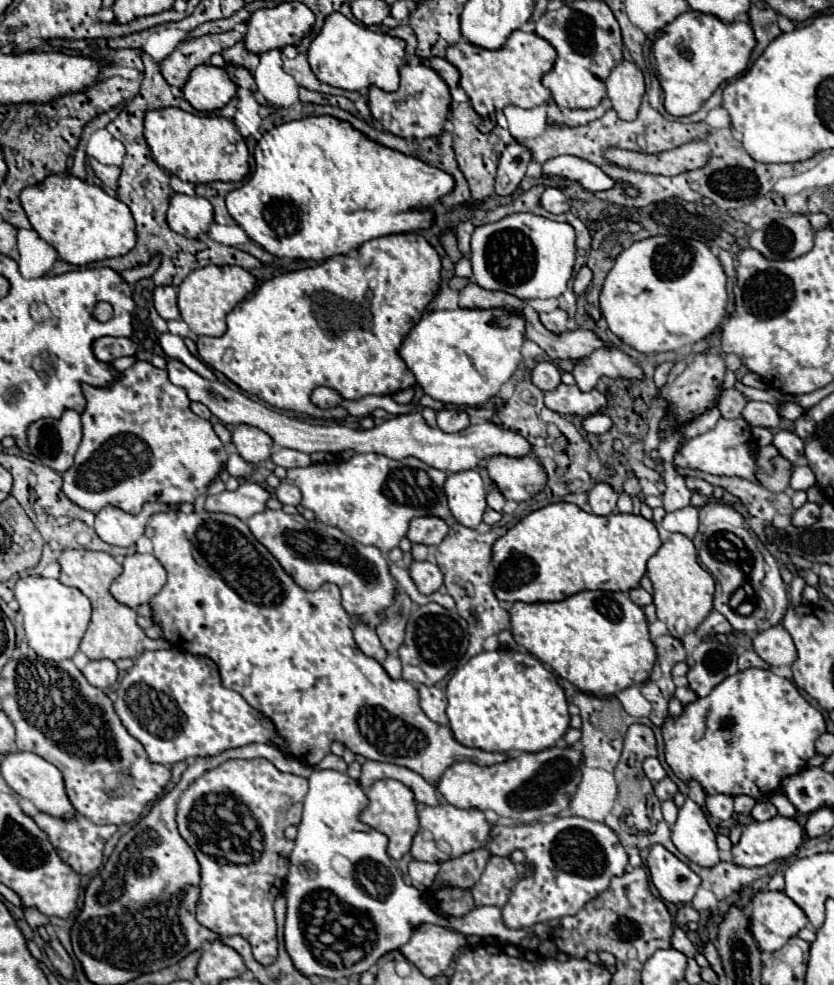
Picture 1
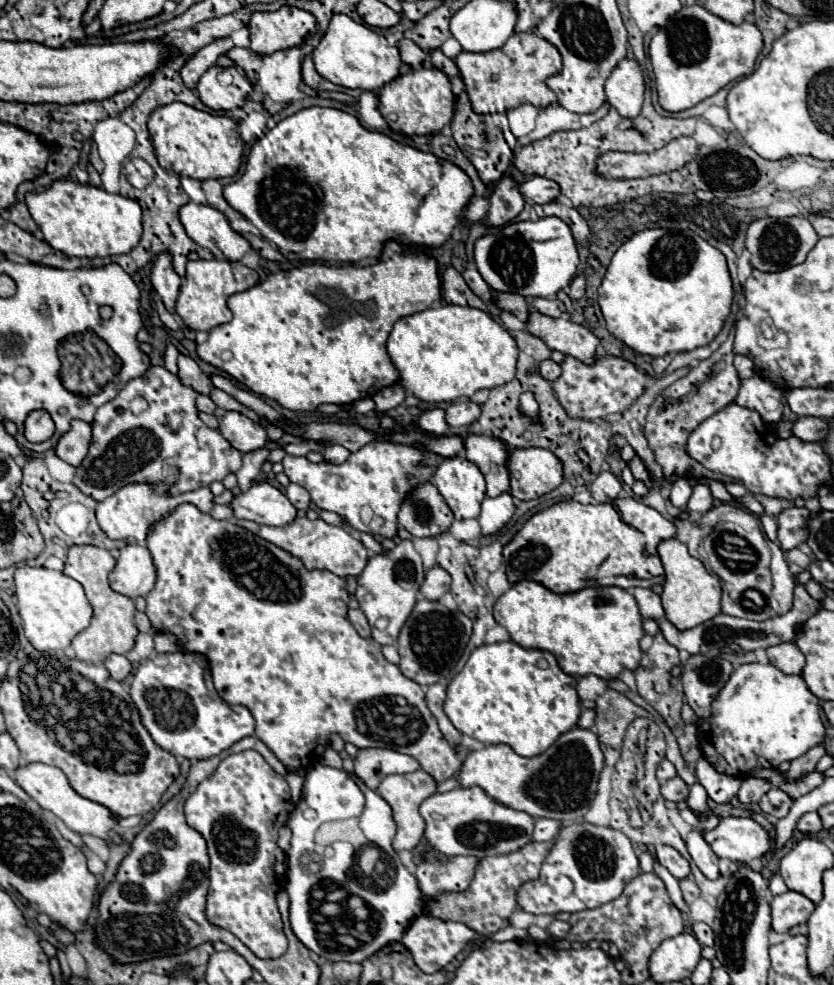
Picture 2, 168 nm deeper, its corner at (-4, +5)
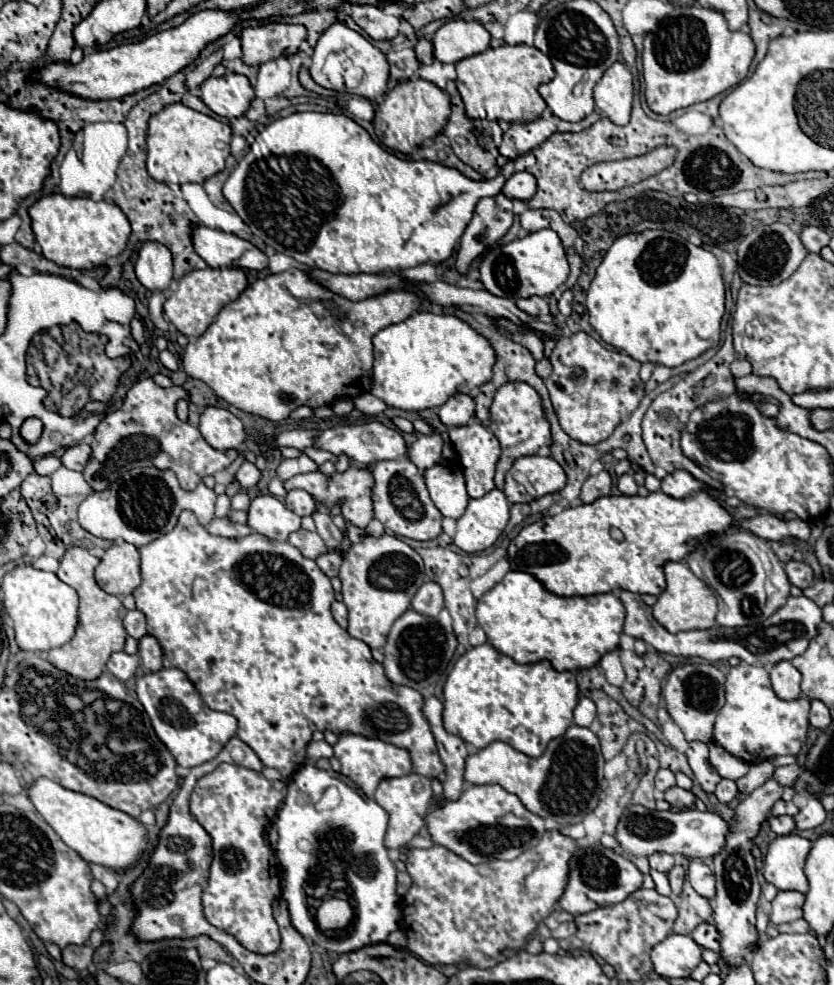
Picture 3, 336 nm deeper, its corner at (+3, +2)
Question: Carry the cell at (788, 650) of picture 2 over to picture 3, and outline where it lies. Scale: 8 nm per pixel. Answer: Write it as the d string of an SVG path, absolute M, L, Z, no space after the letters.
M779 661L769 669L773 691L781 699L797 699L801 693L801 673L791 661Z

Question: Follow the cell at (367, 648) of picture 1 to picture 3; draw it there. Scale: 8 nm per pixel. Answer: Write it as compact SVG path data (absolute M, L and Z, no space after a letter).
M335 601L333 605L331 605L331 611L333 611L333 619L343 627L343 629L347 629L347 607L341 603L341 601Z

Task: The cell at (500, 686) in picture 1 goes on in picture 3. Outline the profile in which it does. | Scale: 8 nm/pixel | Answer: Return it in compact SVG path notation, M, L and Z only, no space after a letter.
M485 643L479 647L471 647L465 655L461 655L453 671L449 673L443 687L443 723L449 733L475 745L477 749L483 749L493 741L505 741L529 757L539 757L545 751L547 743L561 737L573 723L573 709L577 701L579 691L575 675L571 671L559 673L547 661L523 665L499 653L493 645Z

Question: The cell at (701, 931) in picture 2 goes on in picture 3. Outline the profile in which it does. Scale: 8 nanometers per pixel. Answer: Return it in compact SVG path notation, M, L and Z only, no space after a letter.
M701 923L699 927L695 927L695 931L691 933L691 939L699 943L703 949L719 951L719 933L711 923Z

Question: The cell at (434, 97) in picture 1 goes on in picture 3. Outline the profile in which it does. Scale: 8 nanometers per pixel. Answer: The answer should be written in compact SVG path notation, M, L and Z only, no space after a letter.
M409 79L399 83L385 95L385 101L375 111L375 135L393 151L405 153L405 139L409 145L419 145L425 139L435 137L447 123L449 117L449 95L435 83L425 79Z

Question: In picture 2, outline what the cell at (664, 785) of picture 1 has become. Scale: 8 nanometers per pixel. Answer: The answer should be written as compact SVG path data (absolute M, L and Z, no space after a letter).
M680 776L668 780L668 782L662 786L662 796L664 796L666 800L670 800L670 802L682 802L682 800L686 800L688 794L690 794L690 788L688 788L688 784L686 784Z

